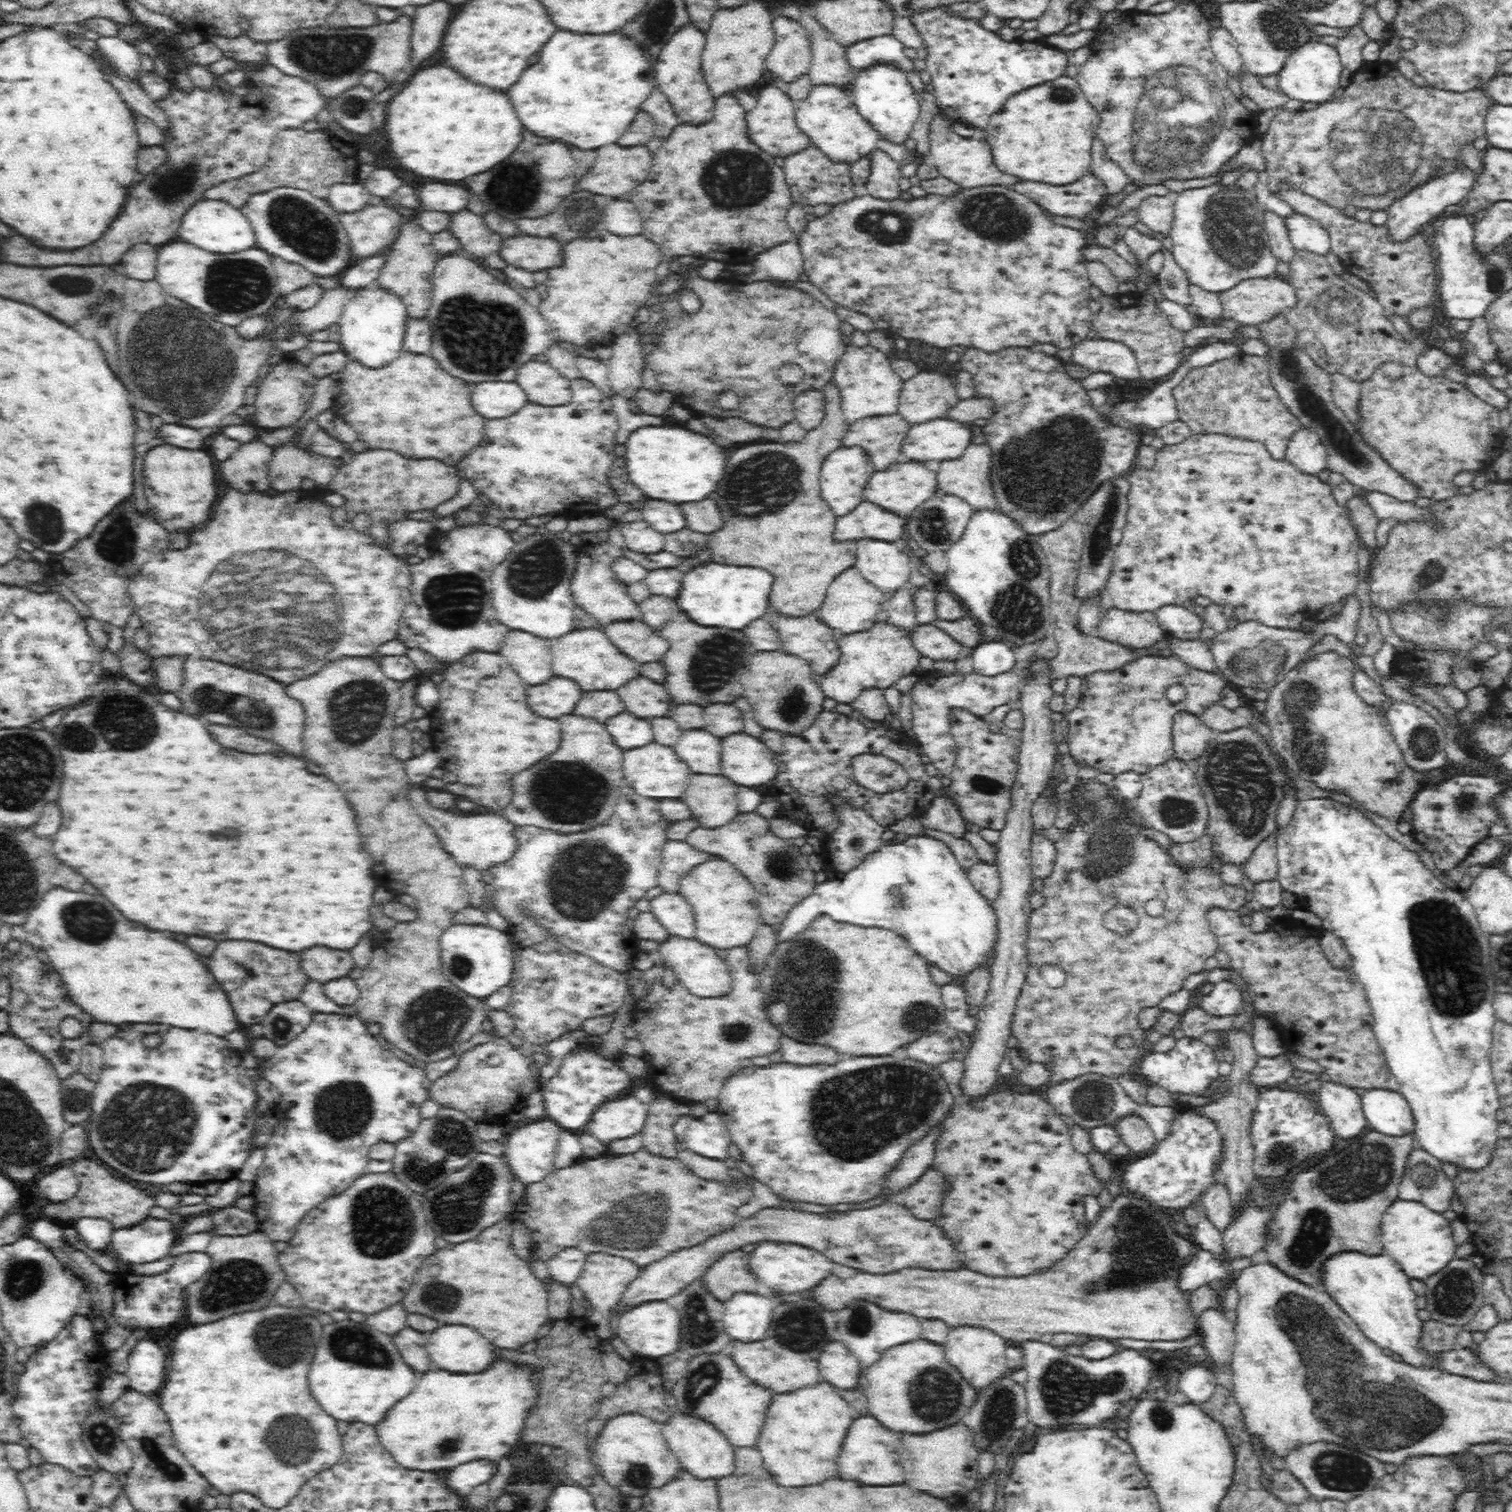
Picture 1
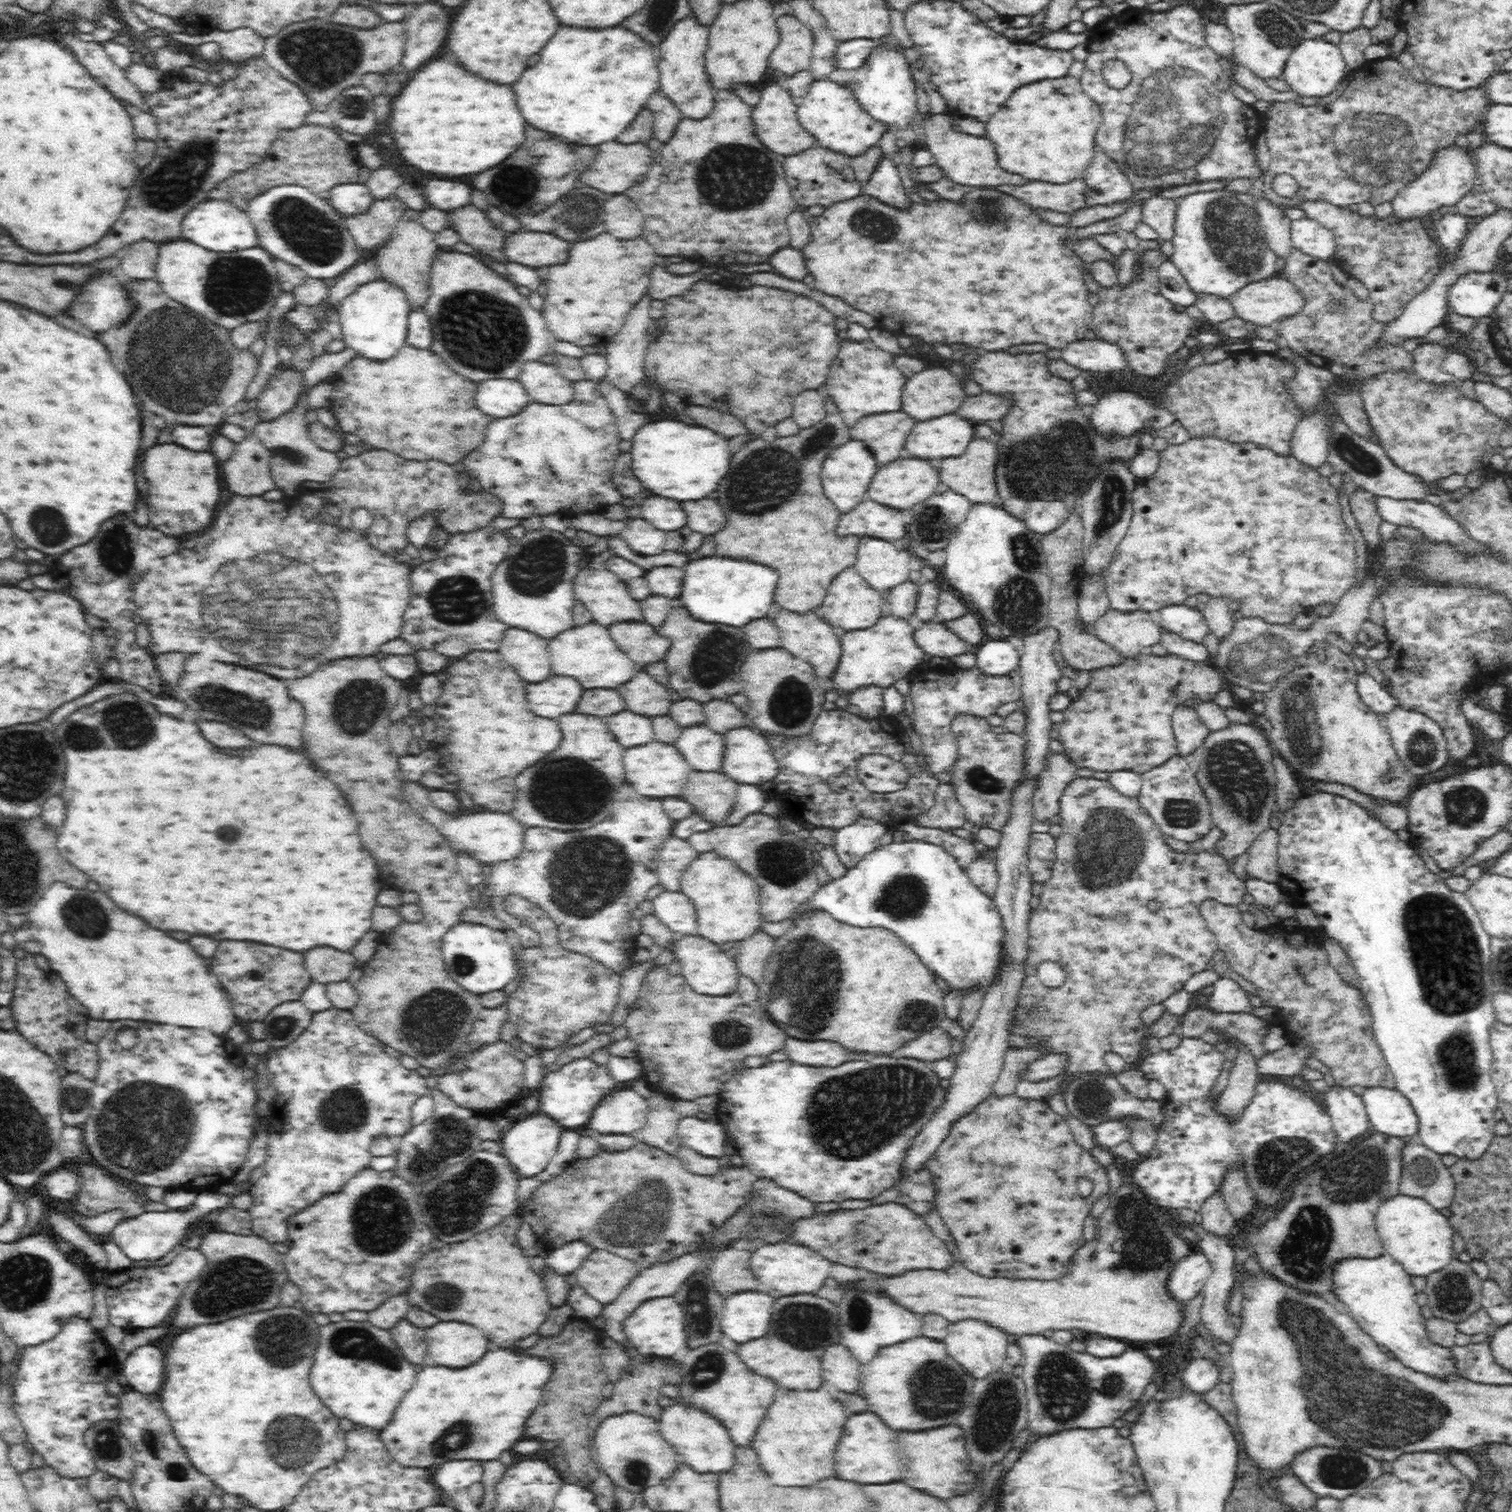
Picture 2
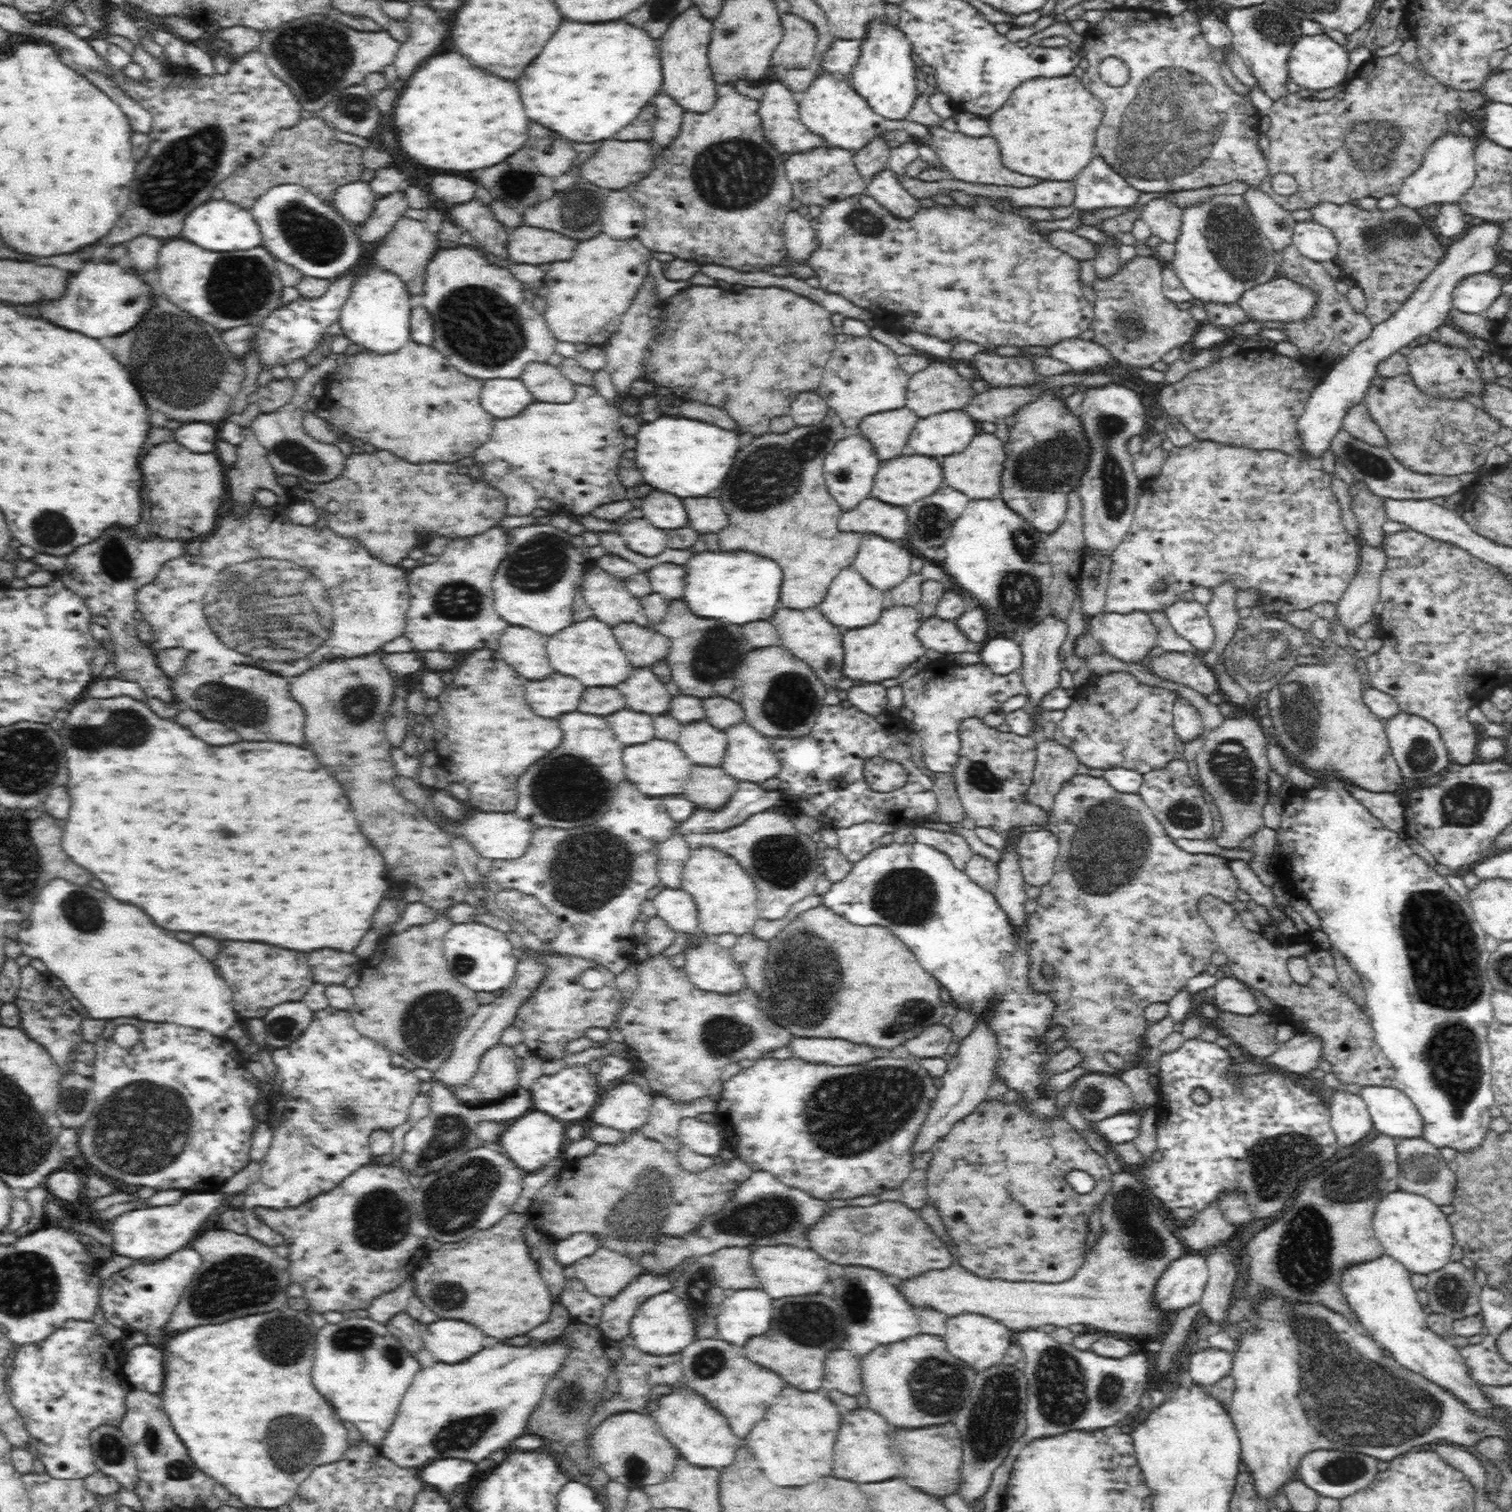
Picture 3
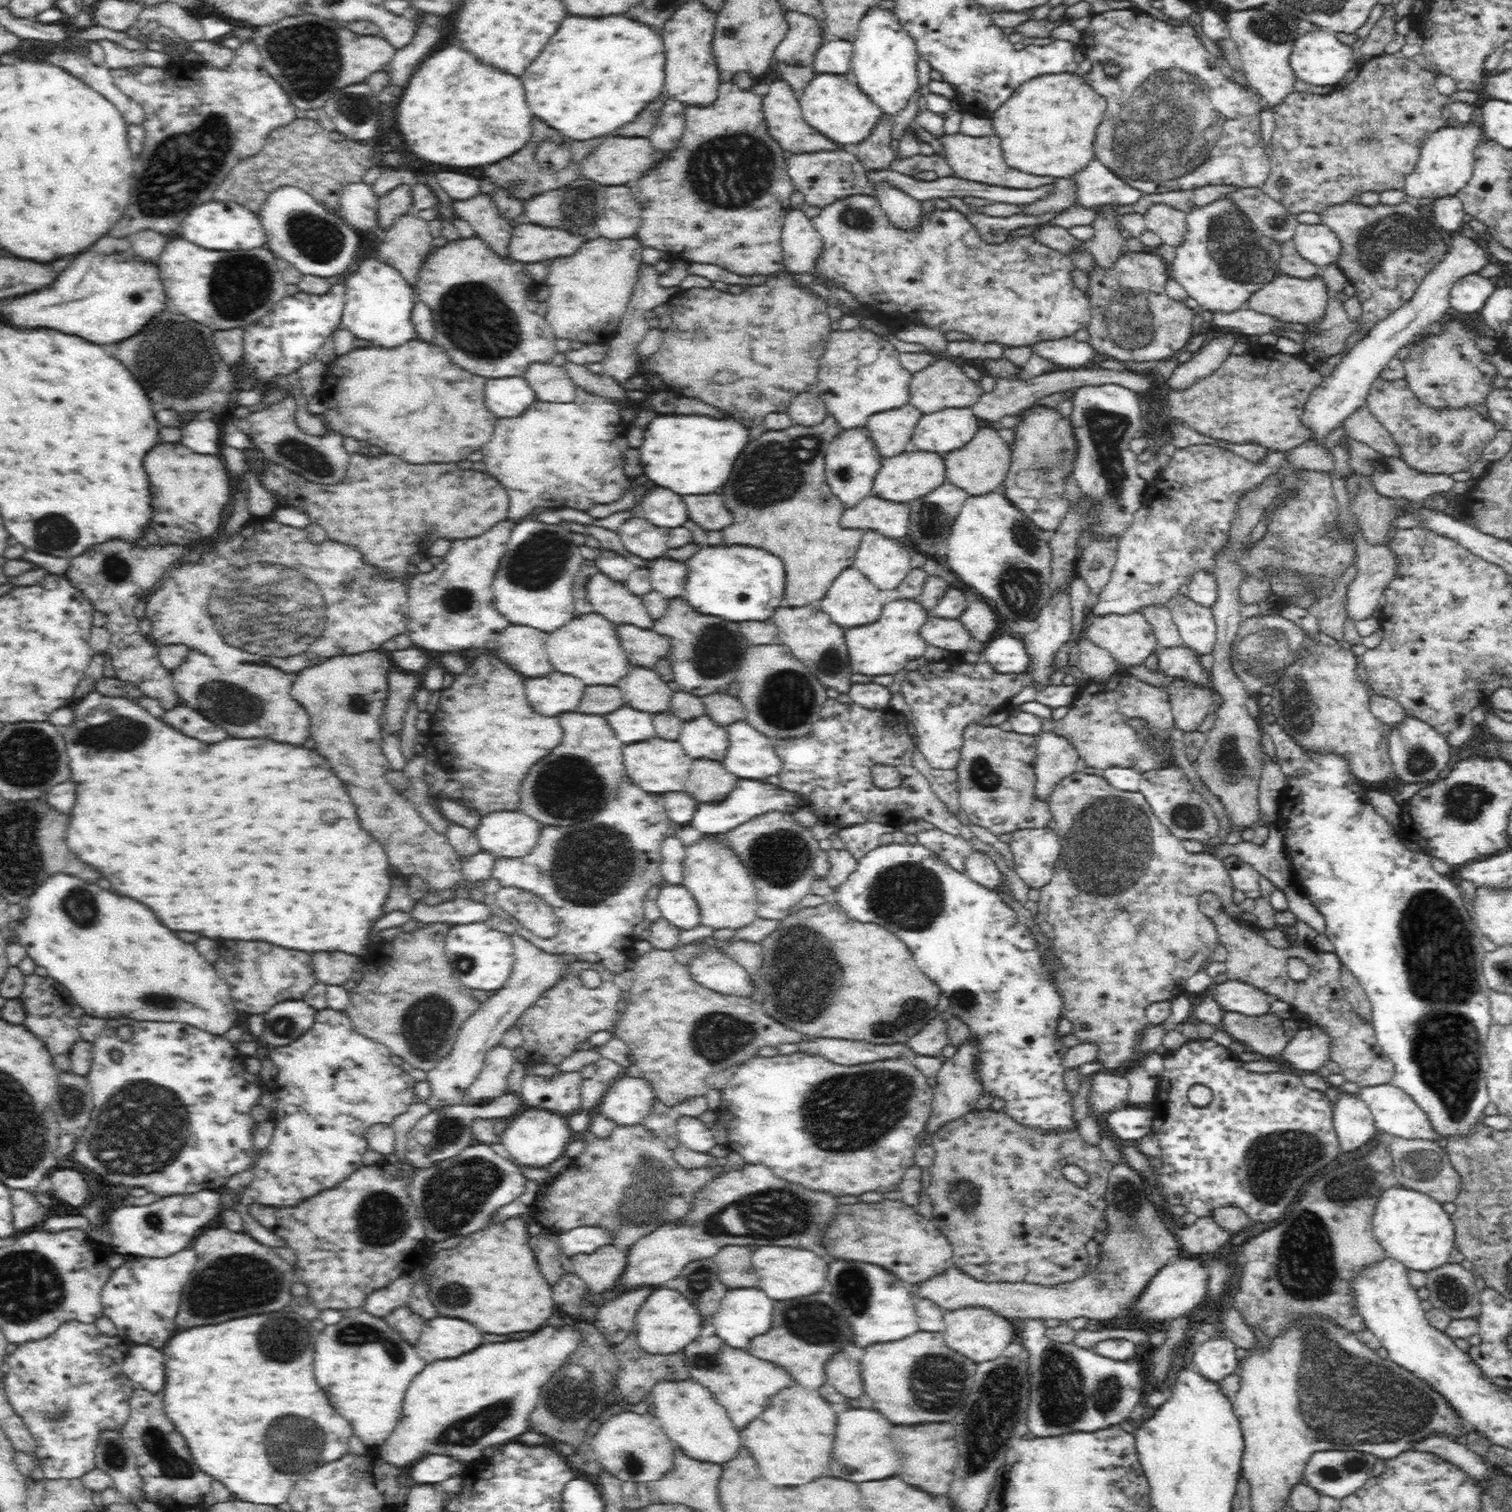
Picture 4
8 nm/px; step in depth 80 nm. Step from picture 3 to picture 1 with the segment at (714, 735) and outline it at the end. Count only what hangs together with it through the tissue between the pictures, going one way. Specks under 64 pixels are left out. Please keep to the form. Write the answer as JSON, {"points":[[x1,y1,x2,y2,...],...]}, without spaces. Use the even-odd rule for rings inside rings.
{"points":[[682,731,673,749,678,760,682,761,682,764,686,765,691,773,716,776,722,772,720,744,721,739,708,732]]}

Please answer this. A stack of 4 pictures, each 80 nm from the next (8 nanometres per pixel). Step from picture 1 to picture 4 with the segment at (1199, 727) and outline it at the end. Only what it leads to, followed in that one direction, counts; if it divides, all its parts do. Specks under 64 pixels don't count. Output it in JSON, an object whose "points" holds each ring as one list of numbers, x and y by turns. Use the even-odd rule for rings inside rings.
{"points":[[1176,679,1166,689,1170,693,1176,728,1183,734,1196,732,1214,707,1212,702,1216,692,1212,689,1198,689,1186,681]]}

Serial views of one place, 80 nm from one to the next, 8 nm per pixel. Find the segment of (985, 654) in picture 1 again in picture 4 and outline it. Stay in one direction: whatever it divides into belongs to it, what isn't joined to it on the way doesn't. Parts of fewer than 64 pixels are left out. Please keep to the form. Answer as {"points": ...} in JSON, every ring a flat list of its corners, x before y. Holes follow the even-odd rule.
{"points":[[1002,636,986,644,980,662,990,664,999,673,1024,673,1029,659,1021,639]]}

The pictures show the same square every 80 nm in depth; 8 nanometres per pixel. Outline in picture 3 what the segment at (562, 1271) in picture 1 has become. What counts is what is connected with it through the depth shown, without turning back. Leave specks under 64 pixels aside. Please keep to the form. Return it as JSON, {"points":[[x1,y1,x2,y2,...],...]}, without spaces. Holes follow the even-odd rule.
{"points":[[576,1233,565,1241,554,1243,554,1262,559,1268,574,1266,582,1258,594,1254,599,1248,598,1242,594,1241,594,1235,588,1233]]}

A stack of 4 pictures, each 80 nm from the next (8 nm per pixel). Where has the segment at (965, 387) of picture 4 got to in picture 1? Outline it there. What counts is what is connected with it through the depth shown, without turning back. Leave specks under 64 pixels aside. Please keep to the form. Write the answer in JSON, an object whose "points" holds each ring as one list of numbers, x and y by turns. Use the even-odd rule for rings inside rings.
{"points":[[918,372,903,382,896,412,906,424,942,419,959,399,948,377,938,372]]}

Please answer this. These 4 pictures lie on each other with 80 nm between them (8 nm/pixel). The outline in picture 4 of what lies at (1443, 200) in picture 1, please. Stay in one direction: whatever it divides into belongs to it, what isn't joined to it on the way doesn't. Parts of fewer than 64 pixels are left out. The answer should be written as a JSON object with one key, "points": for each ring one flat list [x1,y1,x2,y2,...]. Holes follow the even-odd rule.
{"points":[[1468,123,1462,128,1446,127,1430,136,1430,142,1422,148,1418,166,1403,182,1402,193,1407,202,1417,205,1417,200,1424,198,1456,197,1465,186,1473,180,1475,164,1475,149,1481,137,1482,129]]}

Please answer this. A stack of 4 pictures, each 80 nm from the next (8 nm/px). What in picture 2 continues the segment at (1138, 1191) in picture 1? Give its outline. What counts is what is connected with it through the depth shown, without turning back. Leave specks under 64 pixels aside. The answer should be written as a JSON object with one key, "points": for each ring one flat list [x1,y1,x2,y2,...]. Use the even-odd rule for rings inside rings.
{"points":[[1186,1038,1180,1040,1177,1048,1163,1050,1158,1054,1145,1053,1138,1070,1148,1080,1158,1080,1168,1091,1169,1098,1165,1103,1167,1108,1166,1124,1160,1128,1157,1134,1156,1158,1142,1160,1130,1172,1130,1184,1136,1185,1148,1198,1154,1200,1158,1206,1164,1208,1188,1208,1196,1212,1201,1211,1206,1198,1219,1189,1222,1182,1224,1168,1238,1160,1238,1154,1243,1154,1245,1169,1249,1174,1256,1201,1260,1204,1276,1205,1280,1200,1280,1194,1286,1190,1286,1186,1292,1182,1294,1174,1298,1174,1302,1168,1310,1166,1324,1156,1326,1152,1334,1150,1334,1140,1337,1135,1331,1126,1331,1118,1326,1111,1316,1104,1308,1094,1300,1092,1280,1082,1260,1082,1256,1086,1254,1102,1246,1107,1238,1124,1227,1124,1225,1120,1212,1111,1215,1101,1208,1100,1211,1089,1217,1082,1217,1078,1223,1070,1225,1056,1216,1050,1214,1045,1202,1041,1200,1038]]}

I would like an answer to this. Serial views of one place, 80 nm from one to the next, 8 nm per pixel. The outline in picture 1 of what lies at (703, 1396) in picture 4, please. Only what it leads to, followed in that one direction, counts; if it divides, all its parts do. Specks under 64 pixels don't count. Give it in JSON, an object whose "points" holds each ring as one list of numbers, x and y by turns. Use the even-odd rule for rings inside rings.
{"points":[[678,1412,669,1424,662,1425,666,1444,684,1472,698,1481,717,1481,729,1477,734,1472,734,1448,722,1436,722,1433,711,1428,704,1421,694,1417,682,1416]]}

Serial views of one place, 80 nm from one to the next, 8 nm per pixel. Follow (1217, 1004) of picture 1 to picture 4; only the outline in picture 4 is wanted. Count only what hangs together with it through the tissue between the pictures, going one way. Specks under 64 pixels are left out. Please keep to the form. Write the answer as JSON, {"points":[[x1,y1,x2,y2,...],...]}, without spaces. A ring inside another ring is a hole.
{"points":[[1227,979,1215,987,1212,996,1223,1012,1237,1012,1246,1016,1260,1016,1271,1012,1271,999,1256,987,1239,980]]}

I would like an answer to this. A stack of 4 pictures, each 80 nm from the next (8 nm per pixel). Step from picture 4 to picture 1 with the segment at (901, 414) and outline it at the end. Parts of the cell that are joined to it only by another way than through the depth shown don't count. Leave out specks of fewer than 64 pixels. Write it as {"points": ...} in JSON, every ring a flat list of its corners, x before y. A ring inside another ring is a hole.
{"points":[[895,412,885,417,872,417,849,425,840,440,842,448,858,447,872,462,876,472,886,470,890,464,900,462,900,446,910,424]]}

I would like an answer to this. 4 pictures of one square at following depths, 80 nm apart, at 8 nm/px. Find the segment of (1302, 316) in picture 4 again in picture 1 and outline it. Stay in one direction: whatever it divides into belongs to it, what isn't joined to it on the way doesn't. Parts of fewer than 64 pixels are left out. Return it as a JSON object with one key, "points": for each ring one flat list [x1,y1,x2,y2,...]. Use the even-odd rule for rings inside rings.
{"points":[[1278,276,1246,279,1236,282,1234,286,1216,292,1220,301,1220,320,1232,320,1240,326,1255,326,1263,319,1270,318,1275,311,1293,307,1296,297,1292,285]]}

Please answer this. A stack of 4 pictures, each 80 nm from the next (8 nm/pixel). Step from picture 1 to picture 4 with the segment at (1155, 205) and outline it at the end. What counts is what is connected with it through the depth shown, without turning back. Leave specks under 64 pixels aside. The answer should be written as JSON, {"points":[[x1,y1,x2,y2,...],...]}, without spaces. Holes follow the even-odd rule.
{"points":[[1162,203,1152,204,1143,214,1148,230,1154,232,1162,244,1178,246,1186,233,1185,212]]}

